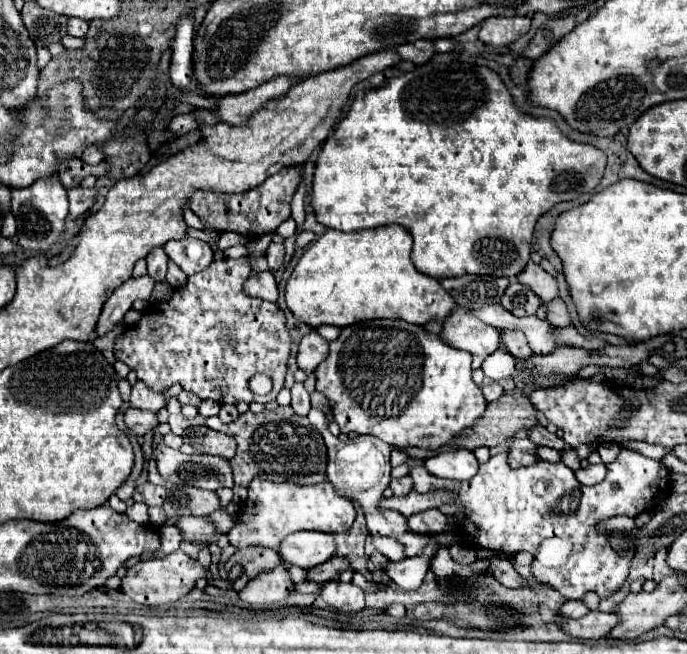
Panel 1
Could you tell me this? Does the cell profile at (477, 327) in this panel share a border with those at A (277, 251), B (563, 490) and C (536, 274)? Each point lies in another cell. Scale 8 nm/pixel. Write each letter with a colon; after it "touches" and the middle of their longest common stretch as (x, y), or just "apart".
A: apart
B: apart
C: apart

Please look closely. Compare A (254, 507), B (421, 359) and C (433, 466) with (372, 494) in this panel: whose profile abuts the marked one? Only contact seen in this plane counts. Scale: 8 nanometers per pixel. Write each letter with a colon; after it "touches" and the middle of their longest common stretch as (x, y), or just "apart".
A: touches (337, 493)
B: touches (377, 437)
C: apart

